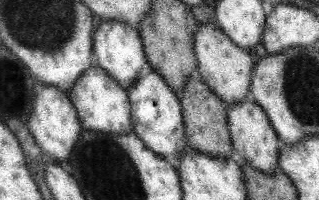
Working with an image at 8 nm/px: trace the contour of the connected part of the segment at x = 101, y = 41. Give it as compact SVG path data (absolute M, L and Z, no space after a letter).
M99 20L96 33L92 35L92 54L96 65L110 75L124 89L130 87L142 66L146 64L138 32L124 22Z

